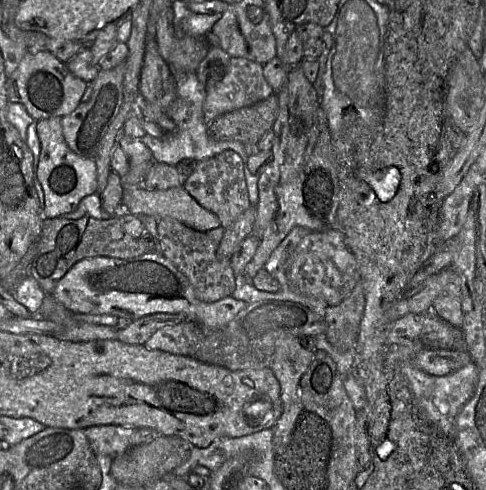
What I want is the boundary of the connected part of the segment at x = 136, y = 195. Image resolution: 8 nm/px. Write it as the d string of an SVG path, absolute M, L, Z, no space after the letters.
M142 186L124 189L121 209L137 216L172 217L196 231L220 226L218 216L202 207L184 188L149 191Z

